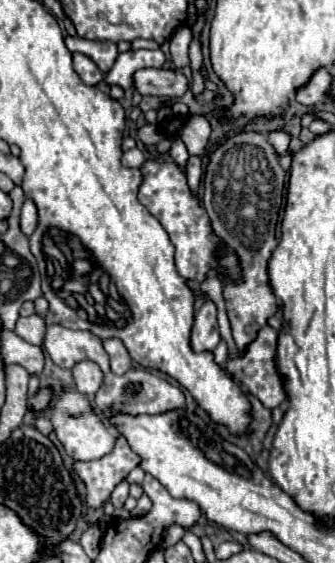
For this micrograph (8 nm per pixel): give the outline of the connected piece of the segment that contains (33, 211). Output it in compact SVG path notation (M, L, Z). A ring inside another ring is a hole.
M25 199L23 209L21 209L21 231L25 235L31 235L37 227L37 207L33 199Z

